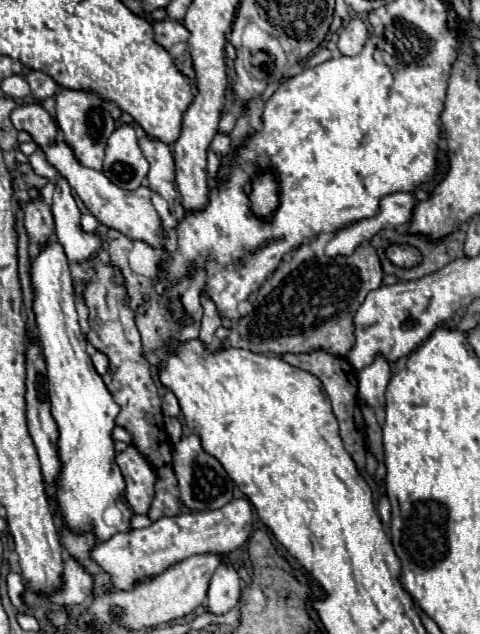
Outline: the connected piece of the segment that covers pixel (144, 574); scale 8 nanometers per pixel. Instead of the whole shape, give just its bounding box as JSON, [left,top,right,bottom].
[91,499,251,591]

